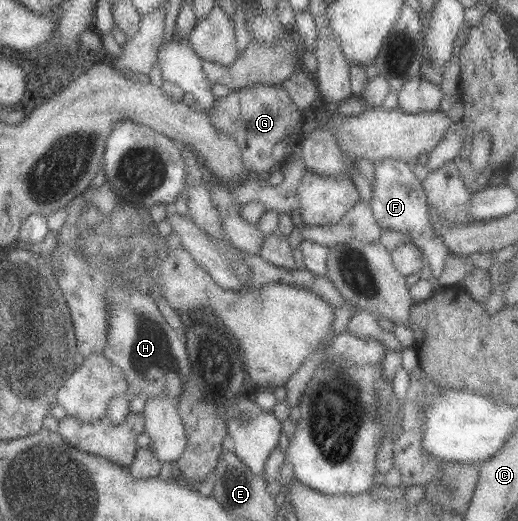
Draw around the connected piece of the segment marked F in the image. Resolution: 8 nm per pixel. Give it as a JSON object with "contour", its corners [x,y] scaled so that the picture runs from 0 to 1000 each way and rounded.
{"contour":[[[764,305],[736,307],[720,313],[722,347],[716,357],[716,382],[712,399],[737,443],[761,441],[792,457],[792,466],[811,480],[819,505],[826,511],[834,537],[849,530],[849,520],[857,511],[857,499],[865,491],[865,478],[842,453],[822,409],[824,384],[813,359],[813,349],[793,328],[793,317]]]}

